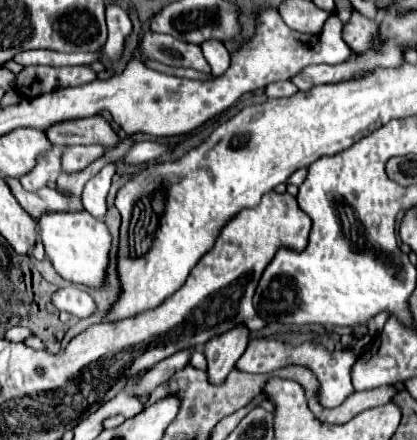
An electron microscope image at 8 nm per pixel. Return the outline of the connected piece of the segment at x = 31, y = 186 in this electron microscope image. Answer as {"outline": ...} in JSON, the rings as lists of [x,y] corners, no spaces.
{"outline":[[[52,144],[50,152],[42,152],[42,156],[38,156],[38,164],[26,176],[20,178],[26,190],[36,192],[58,178],[58,174],[62,172],[62,148],[64,146]]]}

